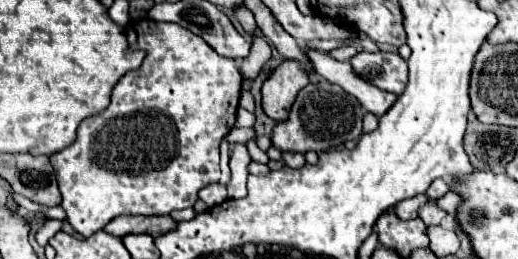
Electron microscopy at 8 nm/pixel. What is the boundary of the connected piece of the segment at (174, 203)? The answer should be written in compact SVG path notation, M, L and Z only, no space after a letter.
M139 17L139 19L129 21L125 25L125 35L127 35L127 41L129 41L129 49L141 49L141 51L147 53L145 59L143 59L143 65L137 71L129 71L119 79L119 83L113 87L109 107L105 111L97 113L97 115L87 117L79 125L77 137L69 147L65 147L65 149L57 151L55 155L51 155L51 165L55 169L59 191L63 195L61 207L67 213L67 221L83 237L89 237L95 231L103 229L117 215L169 215L175 209L193 207L195 201L197 201L199 189L209 185L209 183L219 181L219 177L221 177L219 143L233 129L235 119L237 119L237 107L239 107L239 95L241 95L241 75L237 71L235 61L231 61L229 57L219 57L219 53L215 53L215 49L211 49L211 45L207 45L199 35L195 35L189 29L183 29L181 25L175 25L175 23L159 23L159 21L153 21L153 19L147 19L147 17Z

